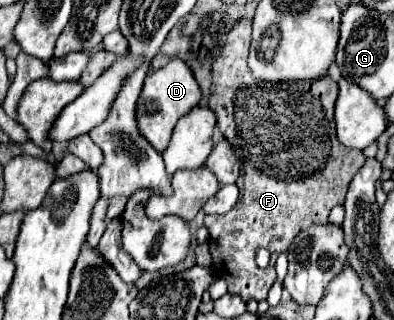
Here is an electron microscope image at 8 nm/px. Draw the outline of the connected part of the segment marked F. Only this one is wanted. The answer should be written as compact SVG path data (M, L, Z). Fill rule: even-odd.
M241 20L233 26L223 46L221 56L213 62L213 94L209 100L211 110L217 116L219 130L231 142L237 158L241 160L239 202L225 216L205 216L209 230L209 248L213 254L213 270L219 278L225 278L229 292L241 296L245 302L255 298L257 302L267 298L269 288L275 282L275 260L281 252L287 252L293 238L311 224L325 224L333 206L343 204L349 178L363 166L365 156L361 150L351 150L337 140L333 108L339 94L337 84L325 76L321 82L257 82L247 68L251 44L251 22ZM259 248L267 248L271 254L269 266L259 268L255 254Z

